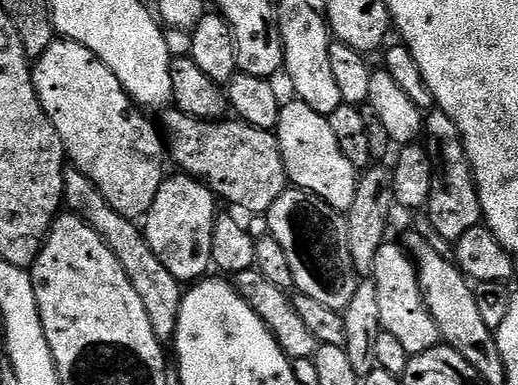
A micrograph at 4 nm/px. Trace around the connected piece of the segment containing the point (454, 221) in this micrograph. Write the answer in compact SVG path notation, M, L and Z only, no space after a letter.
M433 112L428 115L427 126L433 129L433 146L437 149L438 158L427 203L429 222L443 241L456 244L463 232L471 232L471 228L482 225L477 185L473 183L473 172L469 168L469 161L465 159L465 149L461 146L461 136L454 122L449 121L449 117L443 113Z

